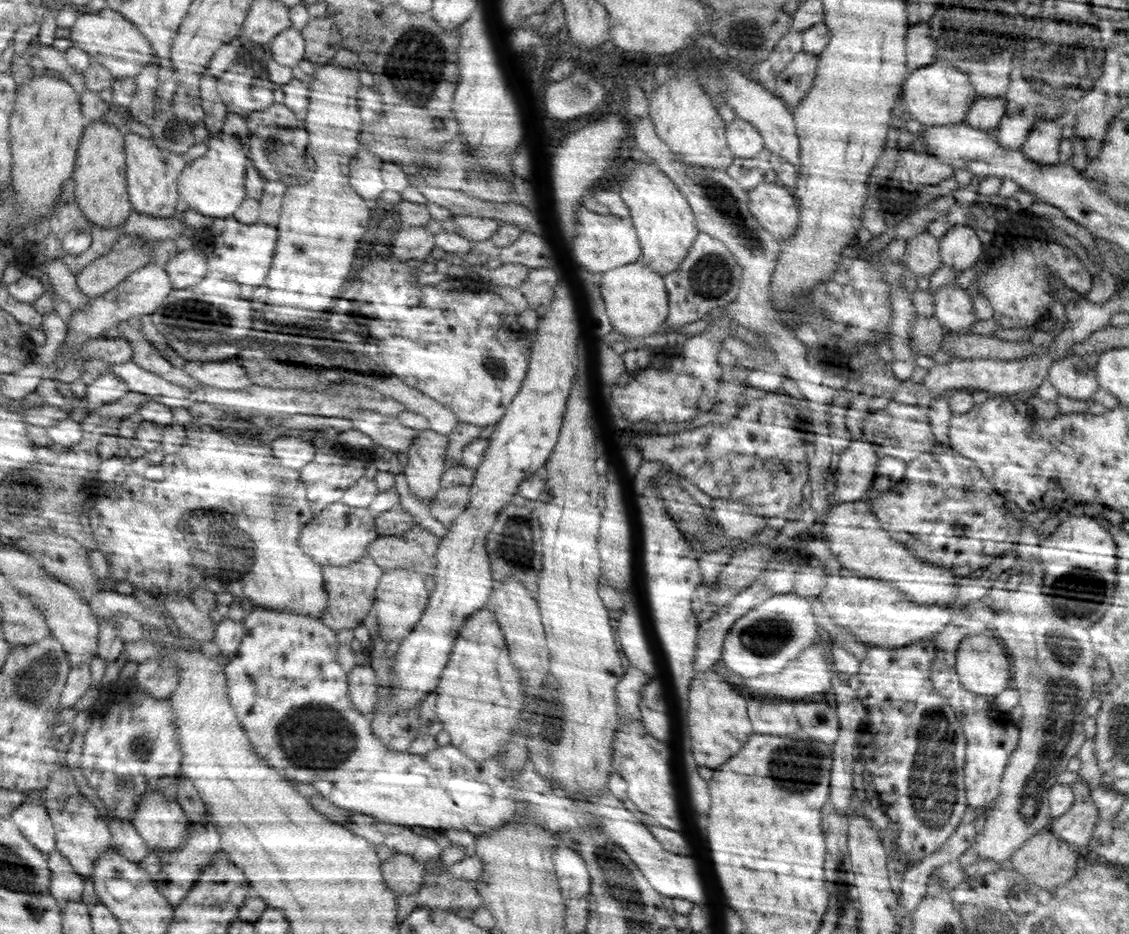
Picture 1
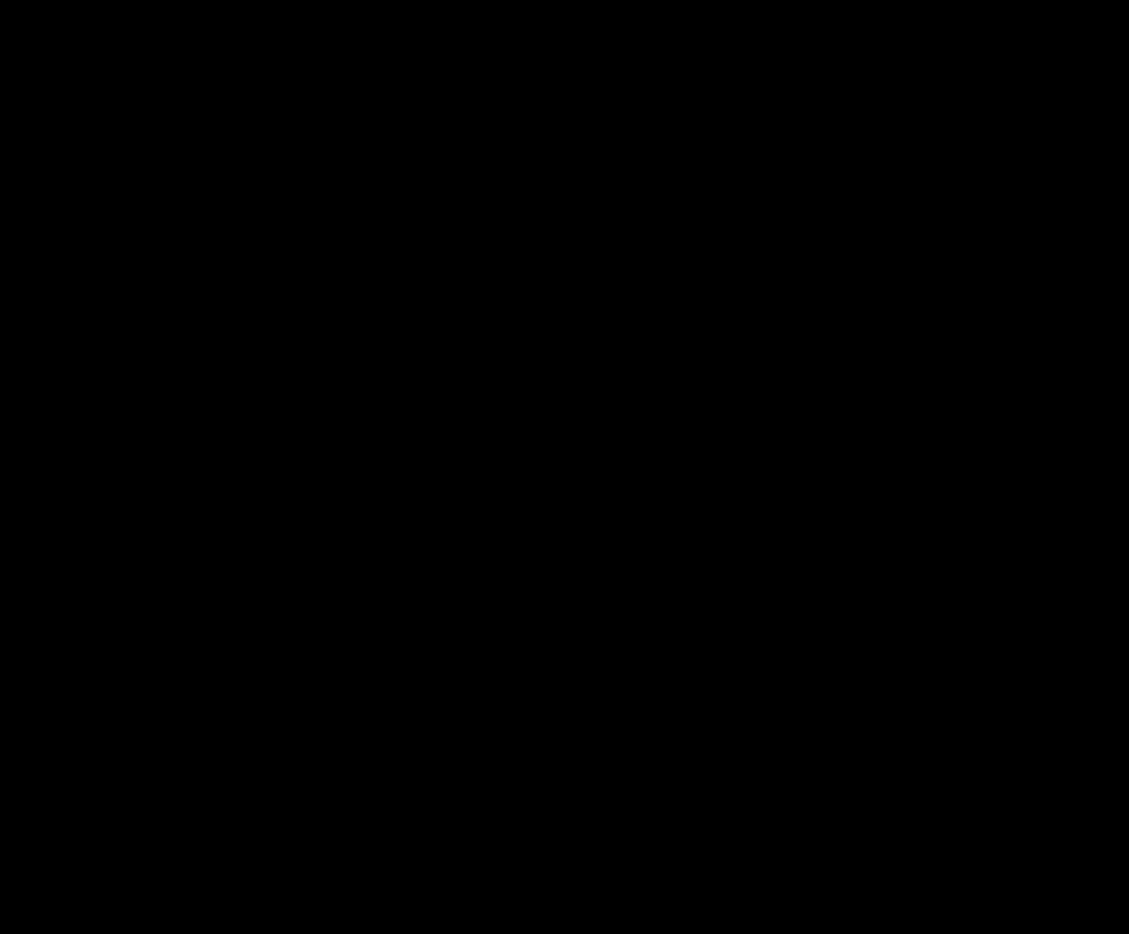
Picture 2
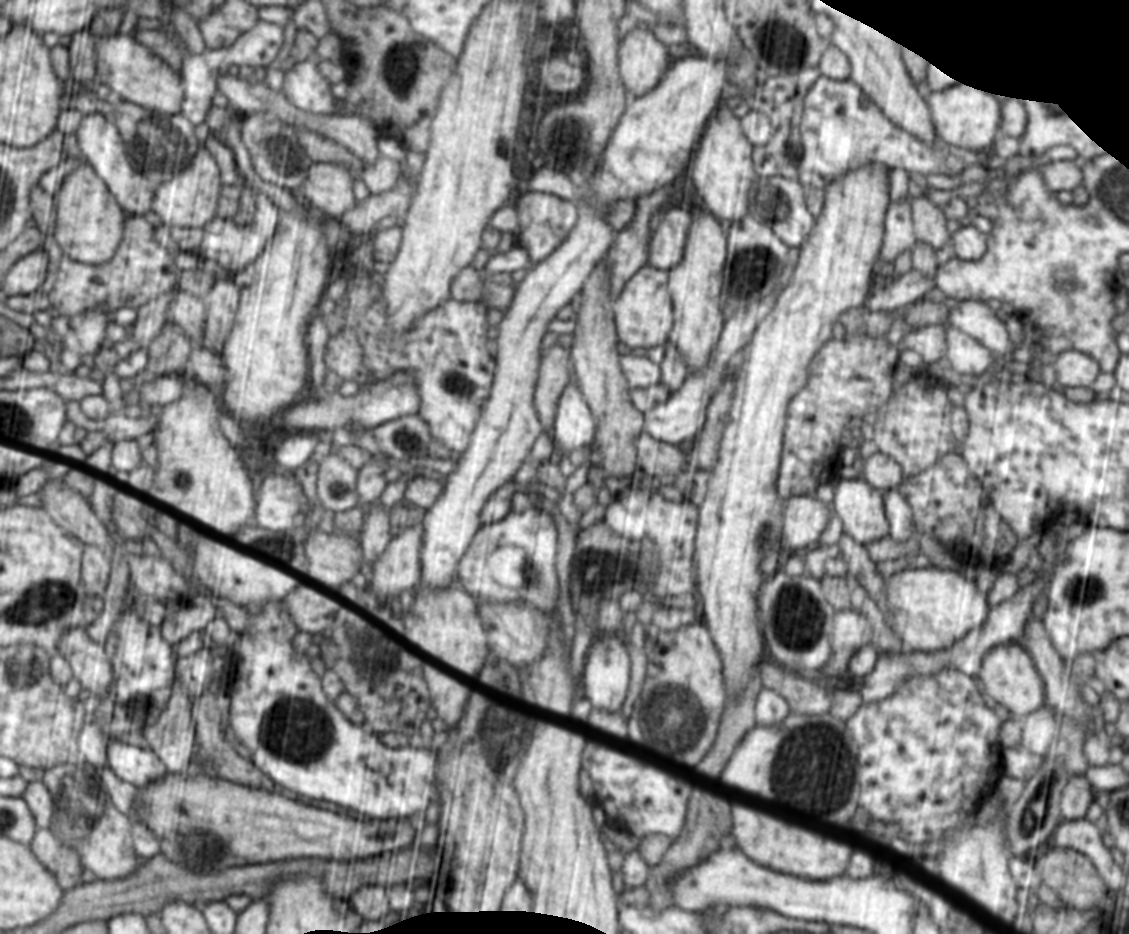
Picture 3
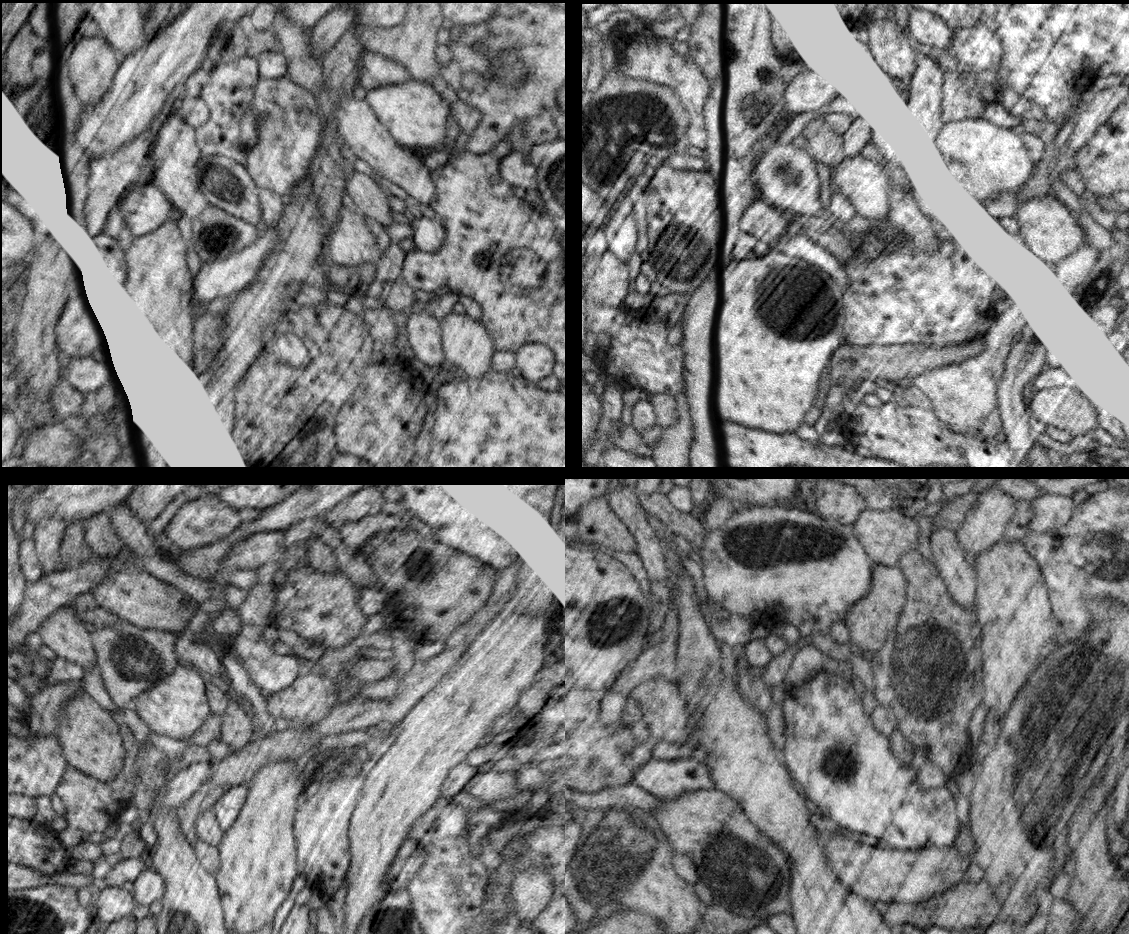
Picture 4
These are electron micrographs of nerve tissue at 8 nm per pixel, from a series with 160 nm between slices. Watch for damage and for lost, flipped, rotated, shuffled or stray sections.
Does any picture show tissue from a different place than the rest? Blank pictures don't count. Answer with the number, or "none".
none

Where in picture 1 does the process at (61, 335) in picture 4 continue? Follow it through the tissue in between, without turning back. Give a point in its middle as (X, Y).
(635, 299)

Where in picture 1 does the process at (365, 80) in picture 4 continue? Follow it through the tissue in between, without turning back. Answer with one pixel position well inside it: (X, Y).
(921, 51)

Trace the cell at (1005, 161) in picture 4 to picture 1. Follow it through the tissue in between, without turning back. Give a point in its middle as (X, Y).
(873, 611)

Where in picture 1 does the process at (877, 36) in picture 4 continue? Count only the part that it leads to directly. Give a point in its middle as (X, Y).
(851, 532)

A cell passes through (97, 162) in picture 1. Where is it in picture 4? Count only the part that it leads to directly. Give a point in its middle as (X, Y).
(90, 738)

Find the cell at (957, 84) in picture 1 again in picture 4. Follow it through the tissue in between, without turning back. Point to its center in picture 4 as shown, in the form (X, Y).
(413, 115)

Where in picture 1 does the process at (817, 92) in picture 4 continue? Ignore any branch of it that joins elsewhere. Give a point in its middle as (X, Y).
(734, 520)

